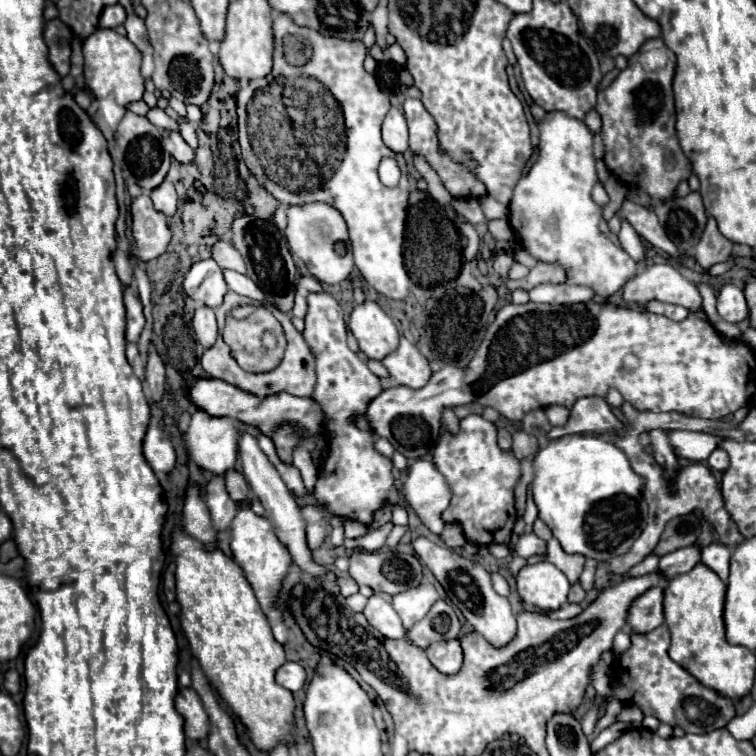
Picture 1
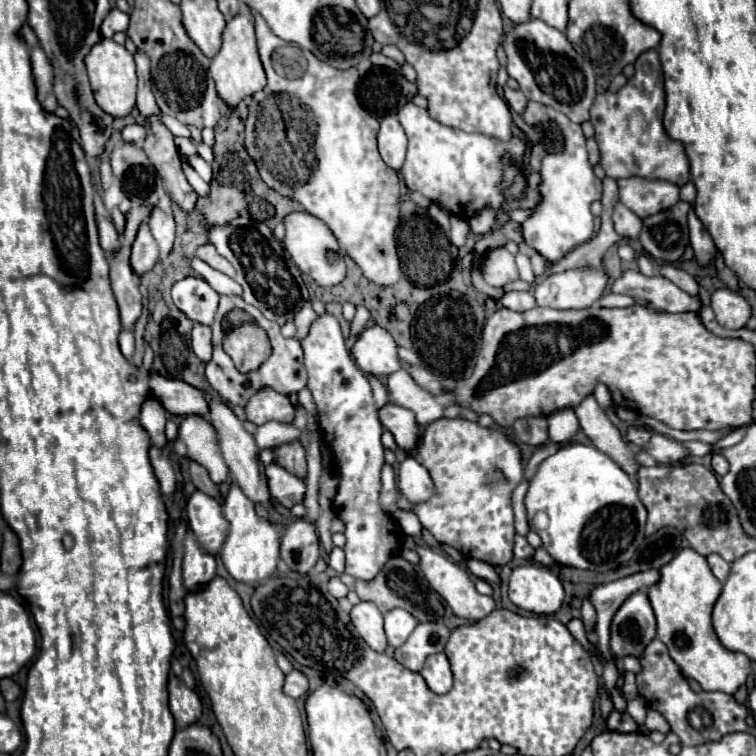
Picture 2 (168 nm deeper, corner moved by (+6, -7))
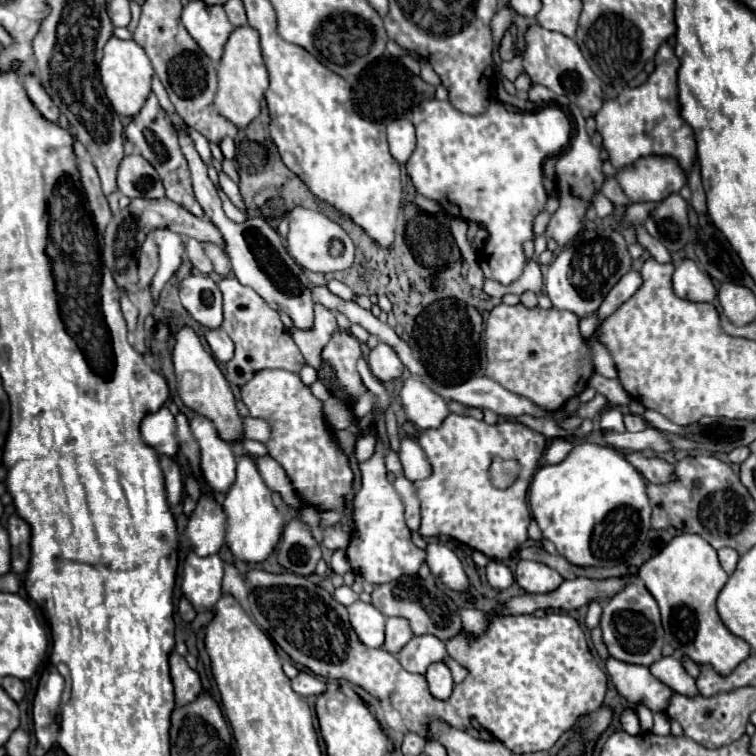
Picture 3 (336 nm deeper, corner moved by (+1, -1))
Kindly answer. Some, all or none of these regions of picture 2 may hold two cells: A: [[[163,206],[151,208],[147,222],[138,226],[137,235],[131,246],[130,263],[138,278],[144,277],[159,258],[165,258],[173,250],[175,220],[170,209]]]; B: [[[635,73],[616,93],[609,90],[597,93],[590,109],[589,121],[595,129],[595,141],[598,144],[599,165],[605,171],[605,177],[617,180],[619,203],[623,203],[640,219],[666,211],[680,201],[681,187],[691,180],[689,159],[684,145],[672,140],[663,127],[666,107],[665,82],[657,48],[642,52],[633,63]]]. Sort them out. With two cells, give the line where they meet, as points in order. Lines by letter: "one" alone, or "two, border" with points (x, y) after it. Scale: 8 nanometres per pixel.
A: two, border (147, 221), (149, 231), (157, 243), (160, 256)
B: two, border (616, 179), (627, 176), (642, 176), (650, 180), (660, 179), (673, 182), (680, 188)

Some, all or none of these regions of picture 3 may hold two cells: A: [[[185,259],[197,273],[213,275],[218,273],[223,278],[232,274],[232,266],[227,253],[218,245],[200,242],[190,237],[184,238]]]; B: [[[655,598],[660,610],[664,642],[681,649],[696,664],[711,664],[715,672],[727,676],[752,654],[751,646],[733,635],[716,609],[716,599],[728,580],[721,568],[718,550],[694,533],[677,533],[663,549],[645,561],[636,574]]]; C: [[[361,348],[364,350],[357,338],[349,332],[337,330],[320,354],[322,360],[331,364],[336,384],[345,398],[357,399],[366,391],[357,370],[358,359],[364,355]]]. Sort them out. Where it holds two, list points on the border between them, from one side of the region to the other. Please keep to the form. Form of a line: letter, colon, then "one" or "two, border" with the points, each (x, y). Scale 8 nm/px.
A: two, border (202, 242), (203, 252), (210, 261), (213, 272)
B: one
C: one

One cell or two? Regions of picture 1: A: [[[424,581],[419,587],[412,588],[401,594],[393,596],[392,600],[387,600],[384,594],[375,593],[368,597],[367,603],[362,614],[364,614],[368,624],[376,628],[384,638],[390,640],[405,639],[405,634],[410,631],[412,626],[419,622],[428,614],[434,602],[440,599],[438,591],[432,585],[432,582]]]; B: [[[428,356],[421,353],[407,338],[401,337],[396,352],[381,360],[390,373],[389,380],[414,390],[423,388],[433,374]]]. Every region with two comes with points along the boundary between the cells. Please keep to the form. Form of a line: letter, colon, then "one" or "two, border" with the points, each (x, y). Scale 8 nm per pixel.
A: two, border (391, 601), (391, 606), (399, 617), (403, 629), (407, 632)
B: one

